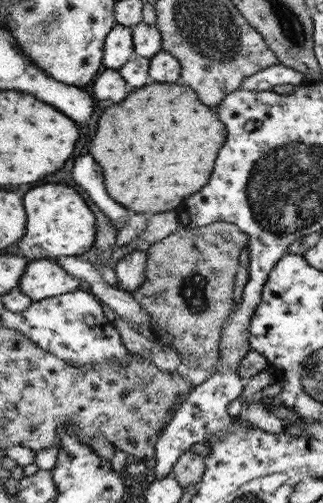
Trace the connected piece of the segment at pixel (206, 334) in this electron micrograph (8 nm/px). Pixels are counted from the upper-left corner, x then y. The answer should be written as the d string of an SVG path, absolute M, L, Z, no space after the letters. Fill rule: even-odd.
M216 221L214 224L200 228L179 228L171 235L145 245L147 256L146 280L142 287L129 293L144 307L152 322L160 332L170 333L174 339L171 348L179 356L196 355L199 358L199 369L209 369L219 365L219 343L222 328L230 314L235 310L234 283L238 273L239 253L248 247L250 237L239 229L238 225L228 221Z

